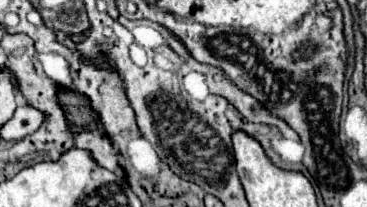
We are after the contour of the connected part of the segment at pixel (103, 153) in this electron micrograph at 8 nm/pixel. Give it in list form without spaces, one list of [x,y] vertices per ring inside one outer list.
[[[80,132],[76,136],[76,146],[78,148],[84,148],[84,150],[90,150],[94,160],[104,166],[106,170],[110,172],[118,172],[122,170],[120,166],[120,160],[122,156],[118,152],[114,152],[110,140],[104,136],[104,134],[96,134],[96,132]]]

